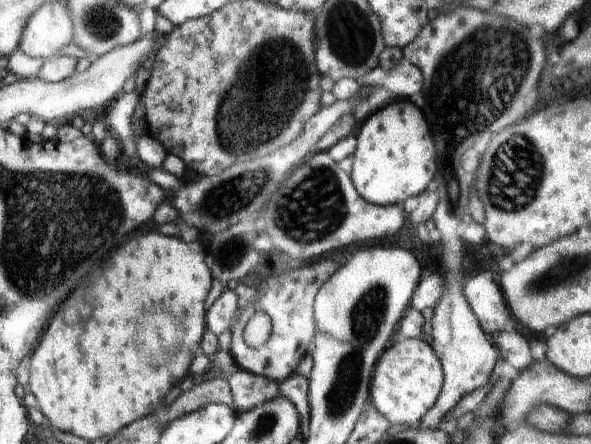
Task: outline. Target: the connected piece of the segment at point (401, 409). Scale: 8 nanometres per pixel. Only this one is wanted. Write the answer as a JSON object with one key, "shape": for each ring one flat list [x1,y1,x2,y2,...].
{"shape":[[398,337,375,362,369,400,391,425,412,427,434,406,443,382,442,364,431,345,425,339]]}

